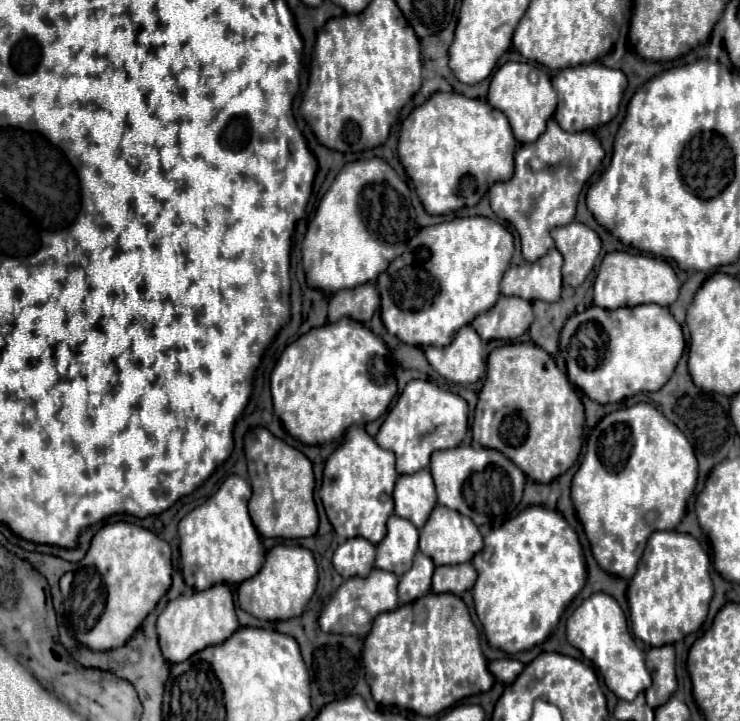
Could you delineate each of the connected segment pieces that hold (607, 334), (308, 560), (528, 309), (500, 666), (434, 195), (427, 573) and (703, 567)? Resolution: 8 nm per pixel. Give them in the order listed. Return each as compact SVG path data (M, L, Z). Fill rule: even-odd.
M642 304L618 310L604 310L598 306L590 306L584 312L570 316L560 334L560 352L566 360L568 380L598 404L622 402L624 398L630 398L638 392L660 390L670 380L678 360L682 358L684 348L686 340L680 324L666 308L658 304Z
M276 546L268 552L260 574L238 588L240 608L262 620L288 620L304 612L318 582L316 562L310 550L302 546Z
M500 296L496 306L474 318L472 328L484 342L522 336L534 320L532 304L516 296Z
M512 658L490 662L490 672L502 684L512 684L518 678L518 674L522 672L522 668L524 668L524 664L518 660L512 660Z
M436 92L402 122L398 156L428 214L476 206L494 182L514 174L516 140L508 118L484 100Z
M416 554L414 566L400 576L400 586L398 586L398 596L402 604L414 602L416 598L422 598L424 594L430 592L430 582L432 582L432 572L434 572L434 562L424 556Z
M654 532L648 540L648 546L642 554L638 572L630 580L628 586L628 604L630 604L630 620L632 632L648 646L666 646L682 640L686 634L700 630L708 616L708 604L714 594L714 584L710 578L710 556L702 550L698 540L690 534L680 532Z

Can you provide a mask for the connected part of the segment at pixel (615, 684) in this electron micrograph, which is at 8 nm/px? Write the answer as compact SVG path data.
M596 592L588 600L584 600L582 606L568 618L566 636L568 642L576 646L586 660L594 664L598 674L604 678L604 684L620 700L632 702L640 692L652 686L652 678L644 664L644 652L636 646L634 638L630 636L626 616L612 596L604 592Z

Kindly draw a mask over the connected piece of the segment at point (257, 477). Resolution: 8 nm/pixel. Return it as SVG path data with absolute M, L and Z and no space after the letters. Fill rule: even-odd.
M252 428L244 438L248 474L252 484L250 514L256 530L266 538L306 538L318 530L318 510L314 504L312 462L266 428Z

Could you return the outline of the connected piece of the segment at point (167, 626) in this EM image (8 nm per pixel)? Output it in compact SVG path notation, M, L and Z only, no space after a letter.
M216 584L208 590L194 592L192 596L178 596L170 600L156 622L162 656L170 664L188 660L192 654L228 640L238 630L238 618L234 612L234 598L226 584Z

